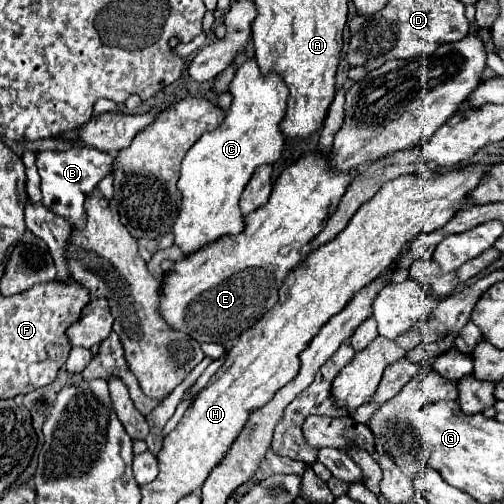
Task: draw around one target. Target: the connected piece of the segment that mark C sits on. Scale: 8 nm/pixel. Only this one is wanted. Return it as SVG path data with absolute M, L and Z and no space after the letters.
M250 57L238 67L228 91L232 95L232 105L222 125L204 133L182 159L178 179L182 205L172 233L176 245L184 253L194 253L222 235L234 235L244 229L242 213L238 209L240 195L258 167L274 165L280 159L286 143L280 121L286 115L288 89L280 89L280 75L276 71L264 75L254 57Z

